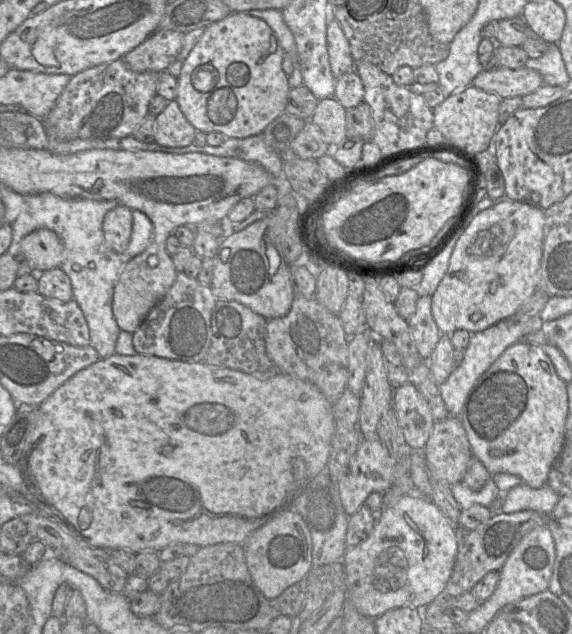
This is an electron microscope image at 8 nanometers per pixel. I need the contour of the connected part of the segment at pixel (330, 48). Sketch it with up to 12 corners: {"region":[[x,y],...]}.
{"region":[[335,19],[327,51],[335,79],[355,70],[349,42]]}

